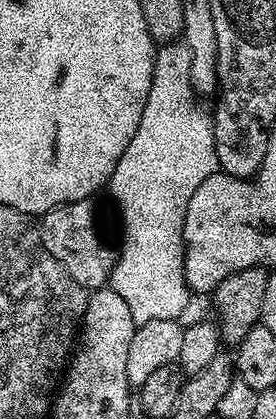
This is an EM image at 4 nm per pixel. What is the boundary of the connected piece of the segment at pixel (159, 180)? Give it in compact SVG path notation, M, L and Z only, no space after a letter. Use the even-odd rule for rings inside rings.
M185 42L161 45L154 58L152 86L148 90L148 102L144 102L144 114L140 114L140 126L136 126L128 150L124 150L114 163L108 185L108 193L118 207L118 220L122 223L122 252L120 248L108 286L124 298L135 325L156 322L160 318L178 320L192 299L184 278L182 223L188 202L192 194L196 194L200 182L219 171L214 126L211 117L198 109L197 99L199 97L192 86L192 54L188 46Z

